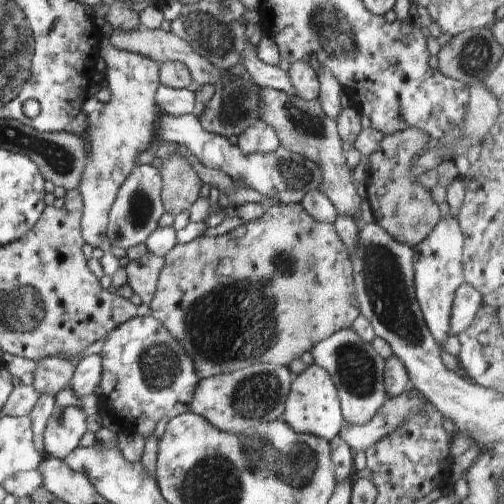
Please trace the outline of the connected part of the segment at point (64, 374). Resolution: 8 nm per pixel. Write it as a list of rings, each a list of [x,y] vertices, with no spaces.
[[[46,357],[37,362],[36,370],[33,372],[34,381],[32,386],[39,393],[48,393],[53,397],[59,390],[71,381],[76,370],[76,362],[58,357]]]

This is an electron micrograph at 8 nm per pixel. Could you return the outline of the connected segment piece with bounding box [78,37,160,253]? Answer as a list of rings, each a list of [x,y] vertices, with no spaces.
[[[108,37],[102,38],[99,56],[106,63],[104,84],[110,88],[108,102],[87,98],[82,105],[86,114],[85,138],[89,142],[88,164],[79,184],[83,198],[81,235],[93,249],[110,251],[107,237],[108,215],[120,185],[136,166],[134,161],[141,152],[155,143],[156,120],[160,110],[155,101],[159,81],[159,64],[147,56],[114,48]]]

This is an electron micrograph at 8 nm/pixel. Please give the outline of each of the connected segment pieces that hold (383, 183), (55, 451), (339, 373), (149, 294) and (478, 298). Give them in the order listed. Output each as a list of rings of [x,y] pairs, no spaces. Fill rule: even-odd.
[[[408,127],[406,130],[385,135],[378,148],[369,156],[366,184],[368,183],[367,200],[372,214],[392,238],[411,248],[422,242],[441,219],[440,209],[432,200],[430,191],[409,172],[413,162],[423,154],[422,148],[428,141],[429,136],[423,130]]]
[[[54,407],[44,429],[43,441],[46,456],[66,458],[80,442],[86,432],[86,415],[81,407]]]
[[[352,328],[342,329],[311,348],[314,363],[328,372],[336,387],[344,424],[365,425],[388,399],[384,384],[385,360]]]
[[[150,251],[139,259],[130,261],[126,266],[127,284],[140,296],[144,304],[150,304],[154,298],[157,280],[165,260]]]
[[[462,283],[455,292],[451,315],[450,336],[458,336],[474,320],[478,309],[482,306],[483,294],[473,289],[468,283]]]

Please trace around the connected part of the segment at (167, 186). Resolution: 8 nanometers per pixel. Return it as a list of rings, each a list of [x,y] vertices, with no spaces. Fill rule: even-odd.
[[[176,152],[158,160],[157,168],[162,181],[161,201],[165,210],[174,216],[188,212],[203,185],[192,165]]]

